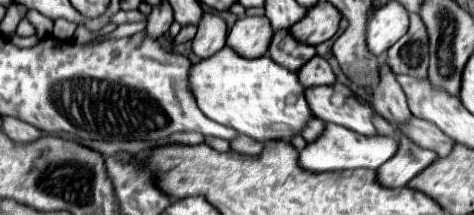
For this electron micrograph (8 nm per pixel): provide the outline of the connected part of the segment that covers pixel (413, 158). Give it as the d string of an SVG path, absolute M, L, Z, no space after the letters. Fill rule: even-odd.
M403 134L399 136L399 152L377 170L379 184L387 188L403 188L413 176L417 176L423 168L437 160L437 154L431 150L423 150L407 140Z

